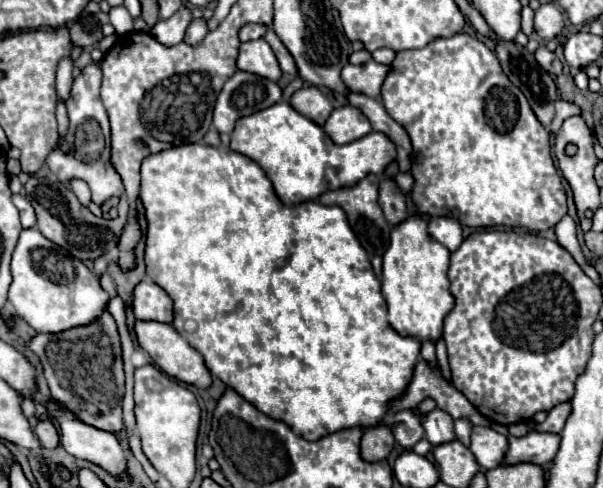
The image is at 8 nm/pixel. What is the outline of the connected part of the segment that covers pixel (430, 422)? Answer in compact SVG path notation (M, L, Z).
M412 409L414 415L420 419L424 431L426 431L426 439L432 445L440 445L444 441L452 441L454 433L452 433L452 417L448 417L448 413L444 413L442 409L432 409L428 413L420 413L418 409Z

